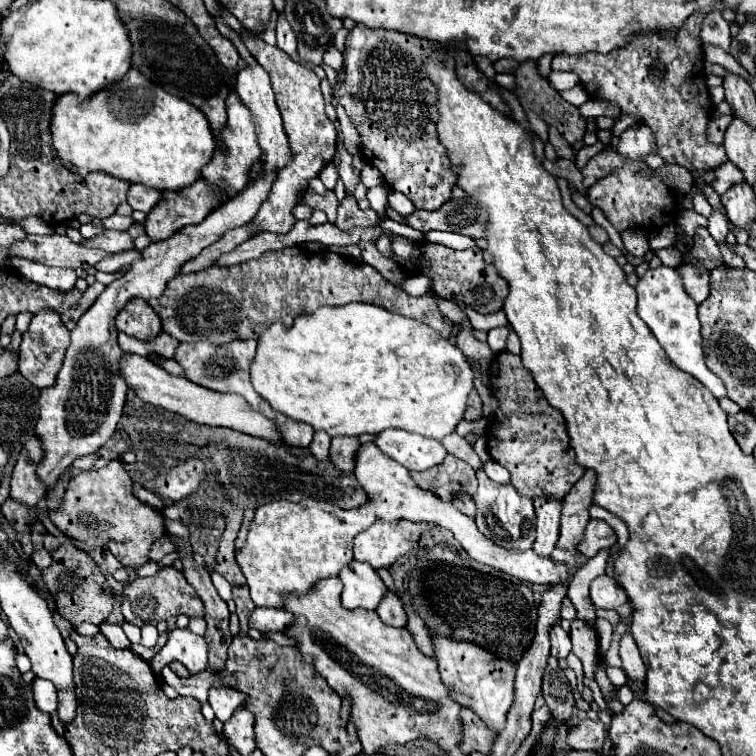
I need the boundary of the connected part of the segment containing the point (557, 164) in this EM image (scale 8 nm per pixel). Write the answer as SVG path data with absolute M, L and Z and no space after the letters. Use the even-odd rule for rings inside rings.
M544 158L543 165L549 173L565 178L573 183L582 195L587 196L587 190L583 185L583 176L575 163L567 159L549 160Z

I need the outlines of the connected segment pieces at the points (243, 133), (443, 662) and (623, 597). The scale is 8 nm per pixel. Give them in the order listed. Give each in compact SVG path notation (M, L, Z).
M235 91L229 93L225 103L227 103L227 125L215 137L217 147L213 159L205 165L205 169L201 169L201 177L205 177L205 181L209 181L211 185L217 185L217 189L229 191L229 197L233 197L245 189L245 177L249 173L249 165L253 165L253 161L261 157L261 149L257 145L251 113L249 109L245 109L239 95Z
M429 631L433 639L433 651L439 665L439 675L443 683L453 691L455 701L475 711L493 731L501 731L505 727L505 715L513 705L513 681L515 681L515 665L509 659L493 657L487 649L473 645L471 641L453 641L451 635L437 635Z
M599 575L591 583L591 601L601 609L617 609L627 603L627 593L609 575Z

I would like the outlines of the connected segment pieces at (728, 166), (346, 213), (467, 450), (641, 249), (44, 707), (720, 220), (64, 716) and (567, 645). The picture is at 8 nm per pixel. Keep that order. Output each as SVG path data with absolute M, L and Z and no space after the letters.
M727 161L727 163L723 163L721 167L715 169L715 181L711 183L711 187L713 187L713 191L715 191L717 195L721 195L721 193L725 193L731 185L735 185L735 183L739 183L739 181L743 181L741 171L739 171L731 161Z
M345 197L337 209L337 221L335 225L339 229L353 229L353 227L375 227L381 225L387 215L379 215L373 209L359 209L357 201L353 197Z
M451 433L449 437L443 437L441 443L445 445L447 453L461 459L461 461L467 461L475 471L479 471L483 465L481 465L481 459L477 457L477 453L473 451L473 447L467 443L465 437L459 437L457 433Z
M625 231L621 233L621 239L623 239L623 245L625 249L633 255L633 257L643 257L647 251L649 251L649 243L647 243L647 237L639 231Z
M33 679L31 689L33 689L33 699L37 709L41 709L43 713L53 713L57 709L57 689L53 687L51 681Z
M713 211L713 215L709 217L707 231L709 231L709 235L711 235L717 243L723 243L723 241L725 241L725 237L727 237L727 233L729 233L725 213L721 213L721 211Z
M65 689L65 691L59 691L59 721L63 725L67 725L69 721L73 721L75 717L75 693L71 689Z
M557 623L553 629L551 629L551 655L557 657L557 659L565 659L571 651L571 641L569 641L569 635L561 629L561 625Z

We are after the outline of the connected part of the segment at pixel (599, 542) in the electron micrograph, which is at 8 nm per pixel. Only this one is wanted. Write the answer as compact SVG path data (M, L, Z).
M591 519L581 545L577 547L585 557L593 557L601 549L609 549L617 541L615 531L601 519Z

